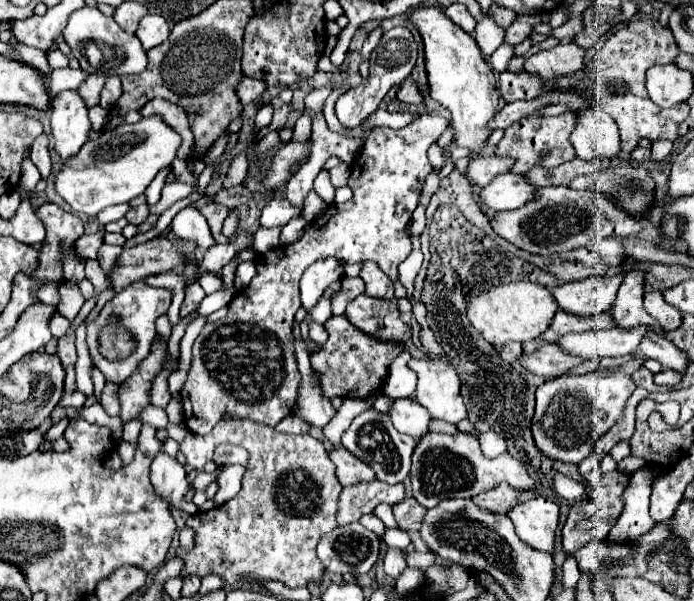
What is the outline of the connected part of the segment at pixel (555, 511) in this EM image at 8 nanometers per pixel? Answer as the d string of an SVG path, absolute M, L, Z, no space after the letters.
M539 495L537 499L519 503L509 513L515 531L529 547L553 555L555 551L555 529L559 521L559 505Z

